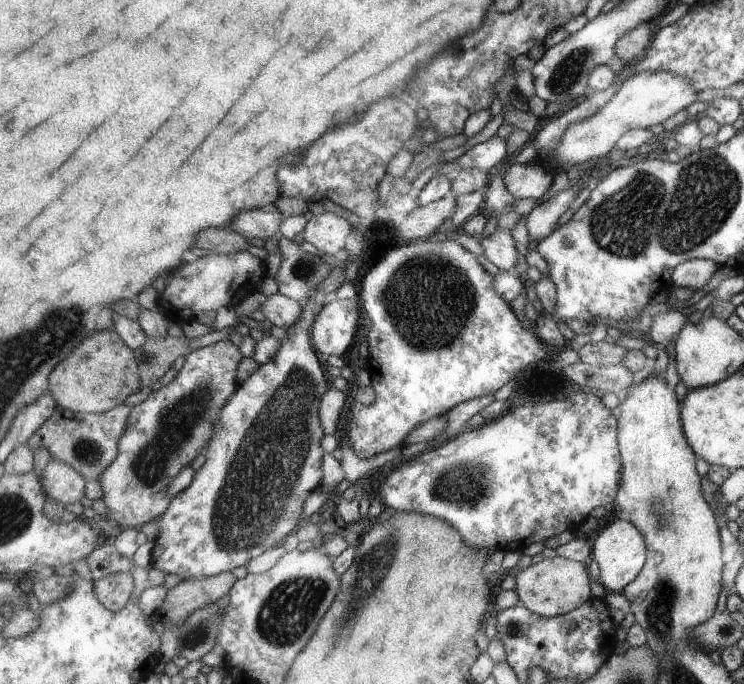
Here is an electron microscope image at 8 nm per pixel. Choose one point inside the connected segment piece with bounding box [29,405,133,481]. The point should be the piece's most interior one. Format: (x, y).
(90, 442)

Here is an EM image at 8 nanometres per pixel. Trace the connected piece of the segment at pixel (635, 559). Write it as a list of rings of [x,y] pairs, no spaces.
[[[627,517],[609,524],[595,540],[593,558],[601,568],[601,584],[610,592],[624,595],[624,590],[643,574],[647,567],[648,546],[643,533]]]

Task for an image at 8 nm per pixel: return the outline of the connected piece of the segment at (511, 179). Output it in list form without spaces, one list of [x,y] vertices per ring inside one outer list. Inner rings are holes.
[[[540,162],[530,164],[516,163],[510,166],[502,178],[509,192],[518,199],[544,198],[552,182],[555,173],[552,173]]]

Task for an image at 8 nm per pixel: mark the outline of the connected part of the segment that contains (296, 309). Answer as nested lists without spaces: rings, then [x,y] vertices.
[[[281,292],[268,297],[267,301],[260,306],[266,319],[278,327],[288,330],[298,323],[303,316],[303,304],[298,300],[288,298]]]

